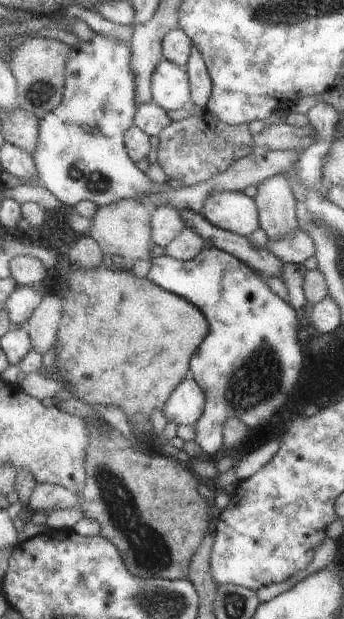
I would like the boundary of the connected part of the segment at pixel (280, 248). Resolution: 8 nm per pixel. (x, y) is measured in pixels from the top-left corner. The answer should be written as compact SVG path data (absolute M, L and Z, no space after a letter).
M298 229L291 231L285 239L269 241L266 248L281 258L283 262L303 263L307 258L314 257L315 244L312 237Z

